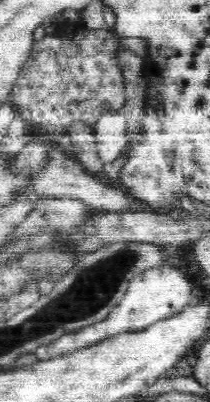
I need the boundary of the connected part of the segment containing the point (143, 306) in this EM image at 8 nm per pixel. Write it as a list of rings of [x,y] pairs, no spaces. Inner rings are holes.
[[[158,265],[148,268],[148,270],[140,271],[140,274],[136,274],[128,283],[122,300],[104,320],[84,327],[82,330],[78,330],[78,332],[64,334],[56,342],[52,342],[52,344],[40,346],[36,350],[36,356],[40,361],[48,360],[93,342],[98,342],[108,335],[146,327],[159,318],[164,318],[179,311],[190,300],[192,290],[192,280],[182,270],[172,268],[171,266]]]

